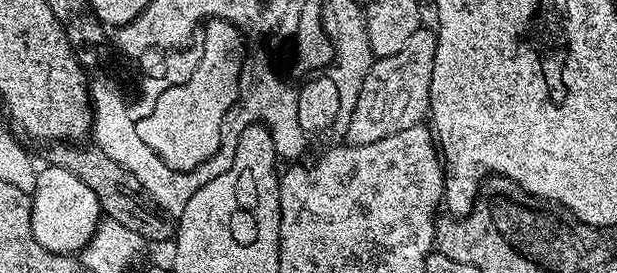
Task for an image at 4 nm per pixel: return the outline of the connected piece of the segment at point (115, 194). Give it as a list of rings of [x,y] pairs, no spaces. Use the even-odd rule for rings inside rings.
[[[55,143],[50,146],[45,159],[47,165],[65,167],[65,171],[77,175],[93,195],[97,195],[97,203],[100,210],[106,216],[112,217],[121,227],[129,227],[144,242],[163,241],[172,236],[173,221],[170,216],[164,215],[156,204],[147,196],[142,189],[141,183],[133,177],[119,163],[115,163],[91,143]]]

